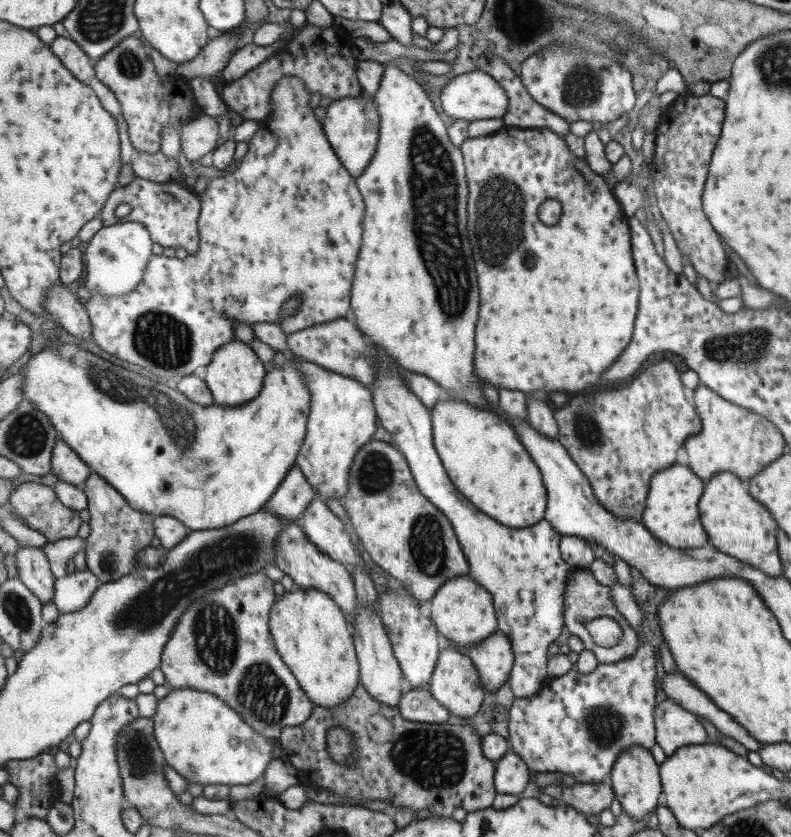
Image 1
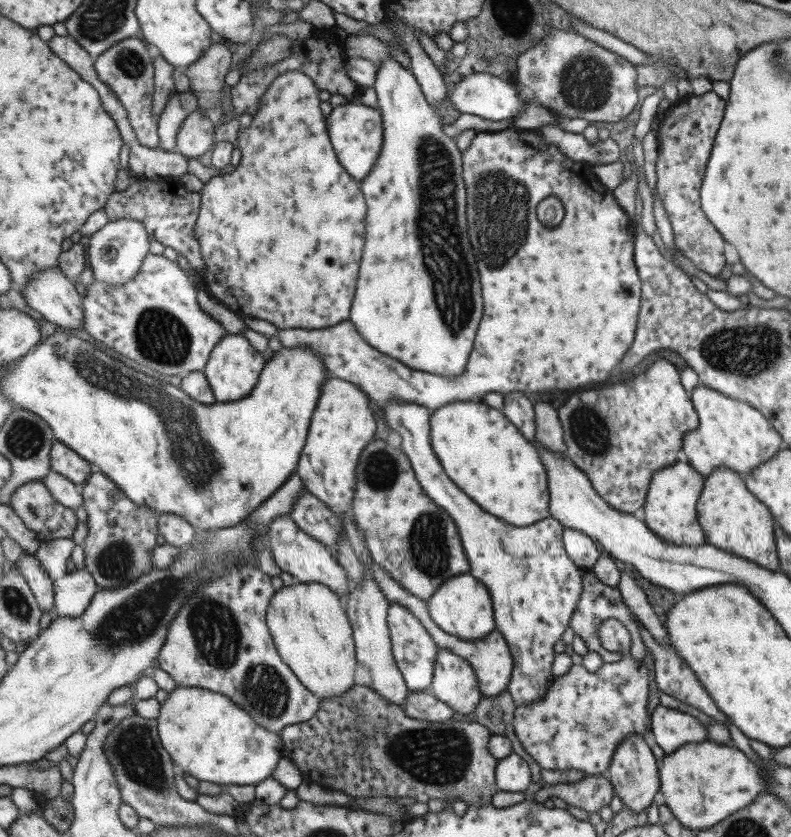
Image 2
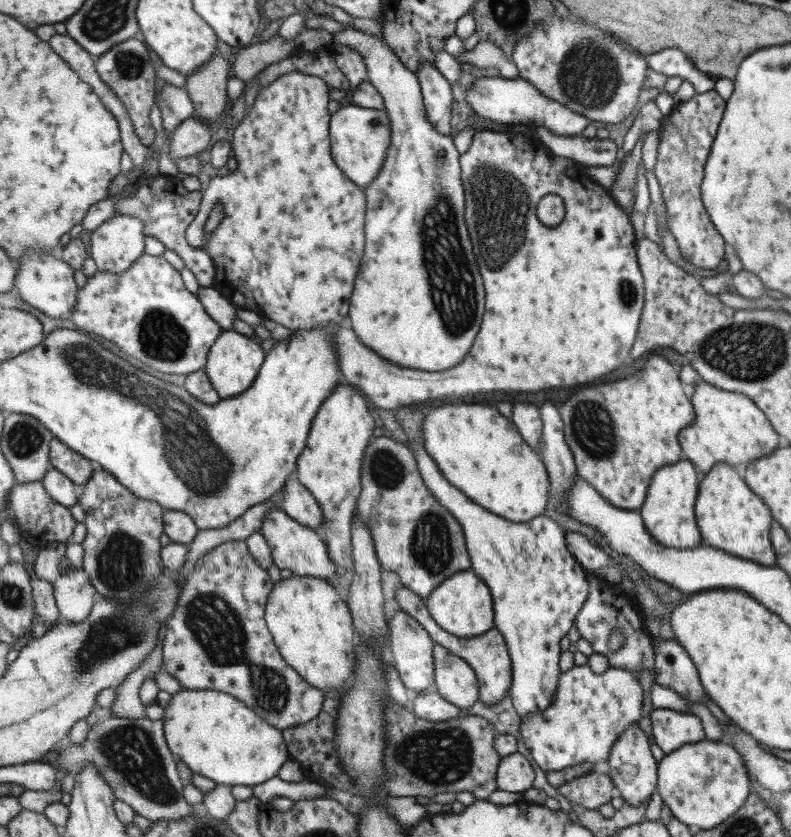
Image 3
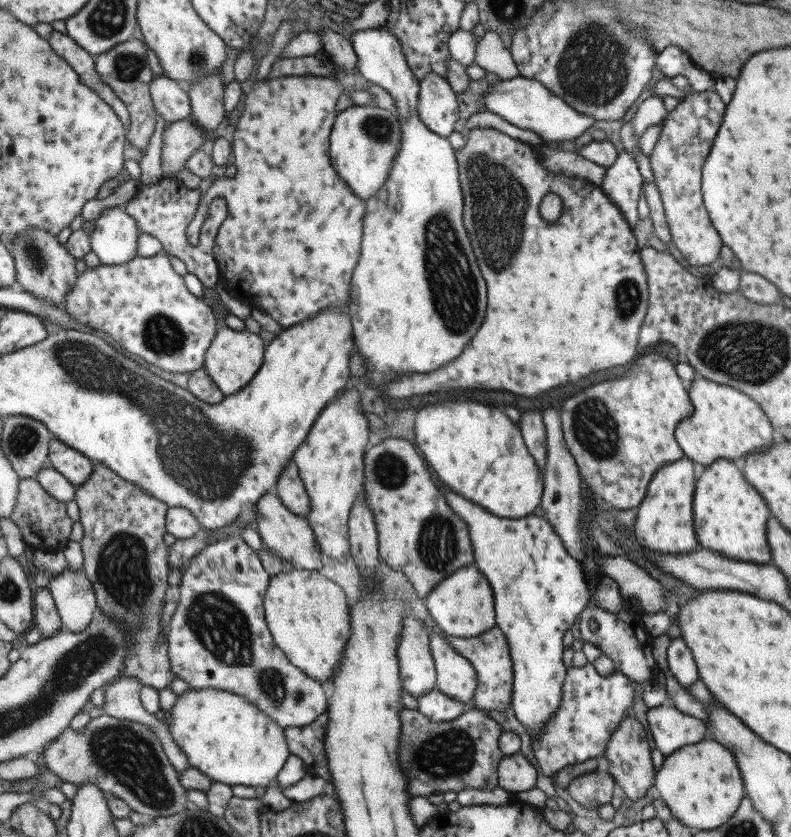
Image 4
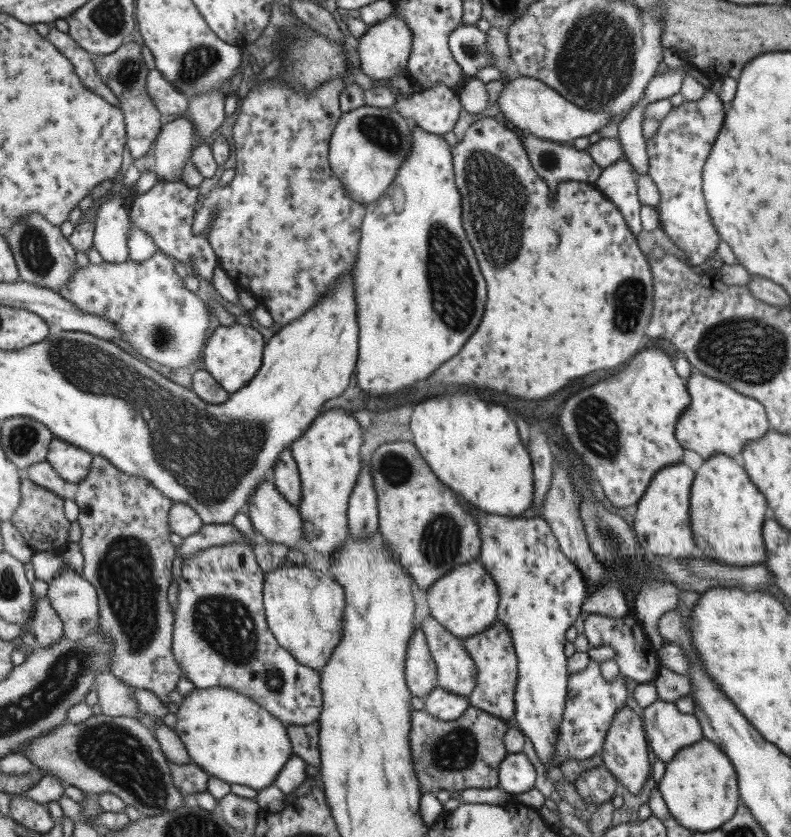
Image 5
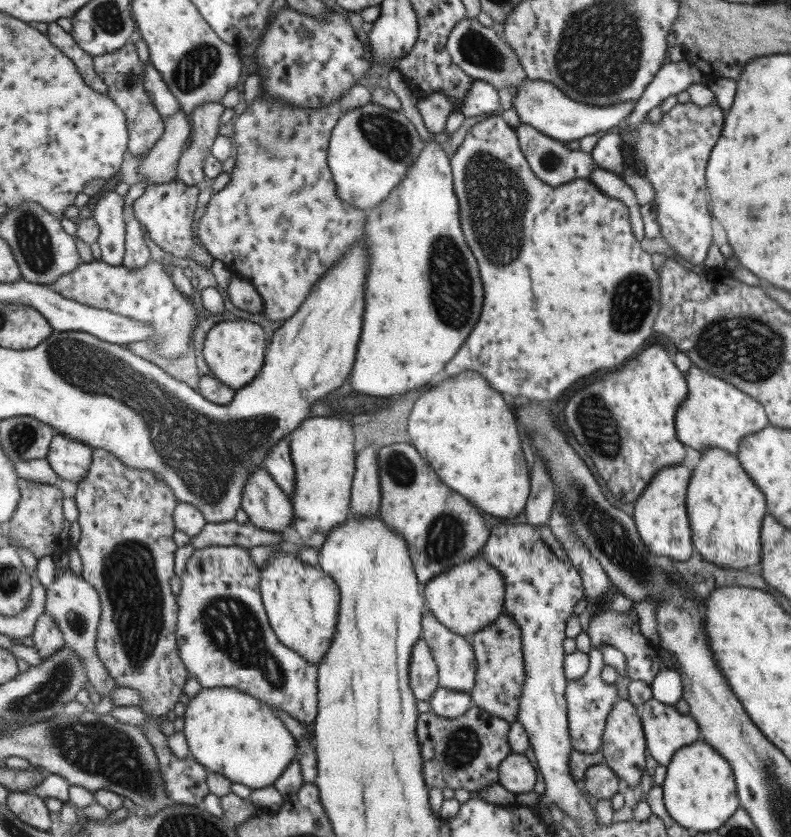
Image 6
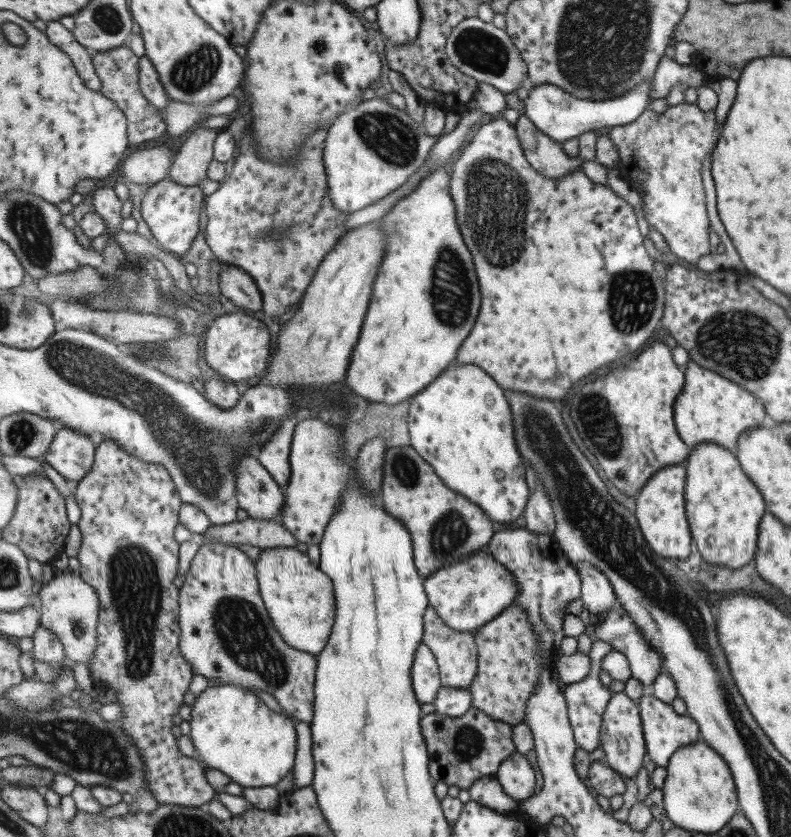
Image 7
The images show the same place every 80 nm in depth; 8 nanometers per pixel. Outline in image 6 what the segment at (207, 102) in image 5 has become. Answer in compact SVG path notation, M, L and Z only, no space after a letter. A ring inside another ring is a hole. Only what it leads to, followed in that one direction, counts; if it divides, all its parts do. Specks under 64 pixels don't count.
M221 101L203 103L194 108L191 113L194 129L192 140L179 161L177 180L189 186L195 186L205 180L206 156L211 153L212 146L219 136L223 112L225 112L225 106Z

